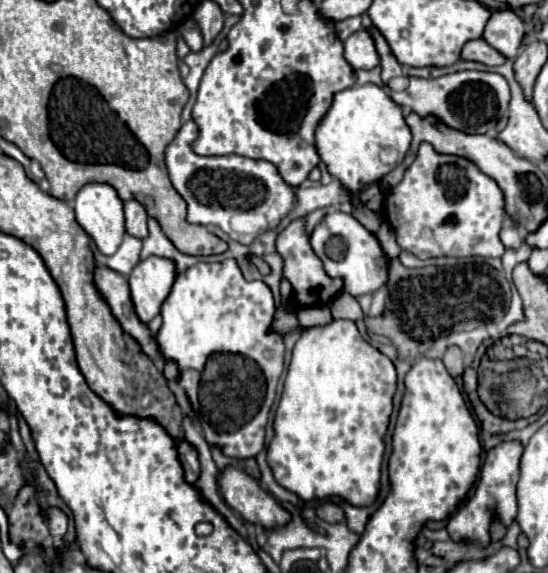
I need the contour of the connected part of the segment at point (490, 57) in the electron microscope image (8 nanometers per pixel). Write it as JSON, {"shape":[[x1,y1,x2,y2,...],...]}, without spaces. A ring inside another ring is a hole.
{"shape":[[483,38,477,40,469,40,463,46,461,52,463,60,473,60,473,62,481,62,485,66,501,66,505,62,505,56,499,54,495,48,491,48]]}

